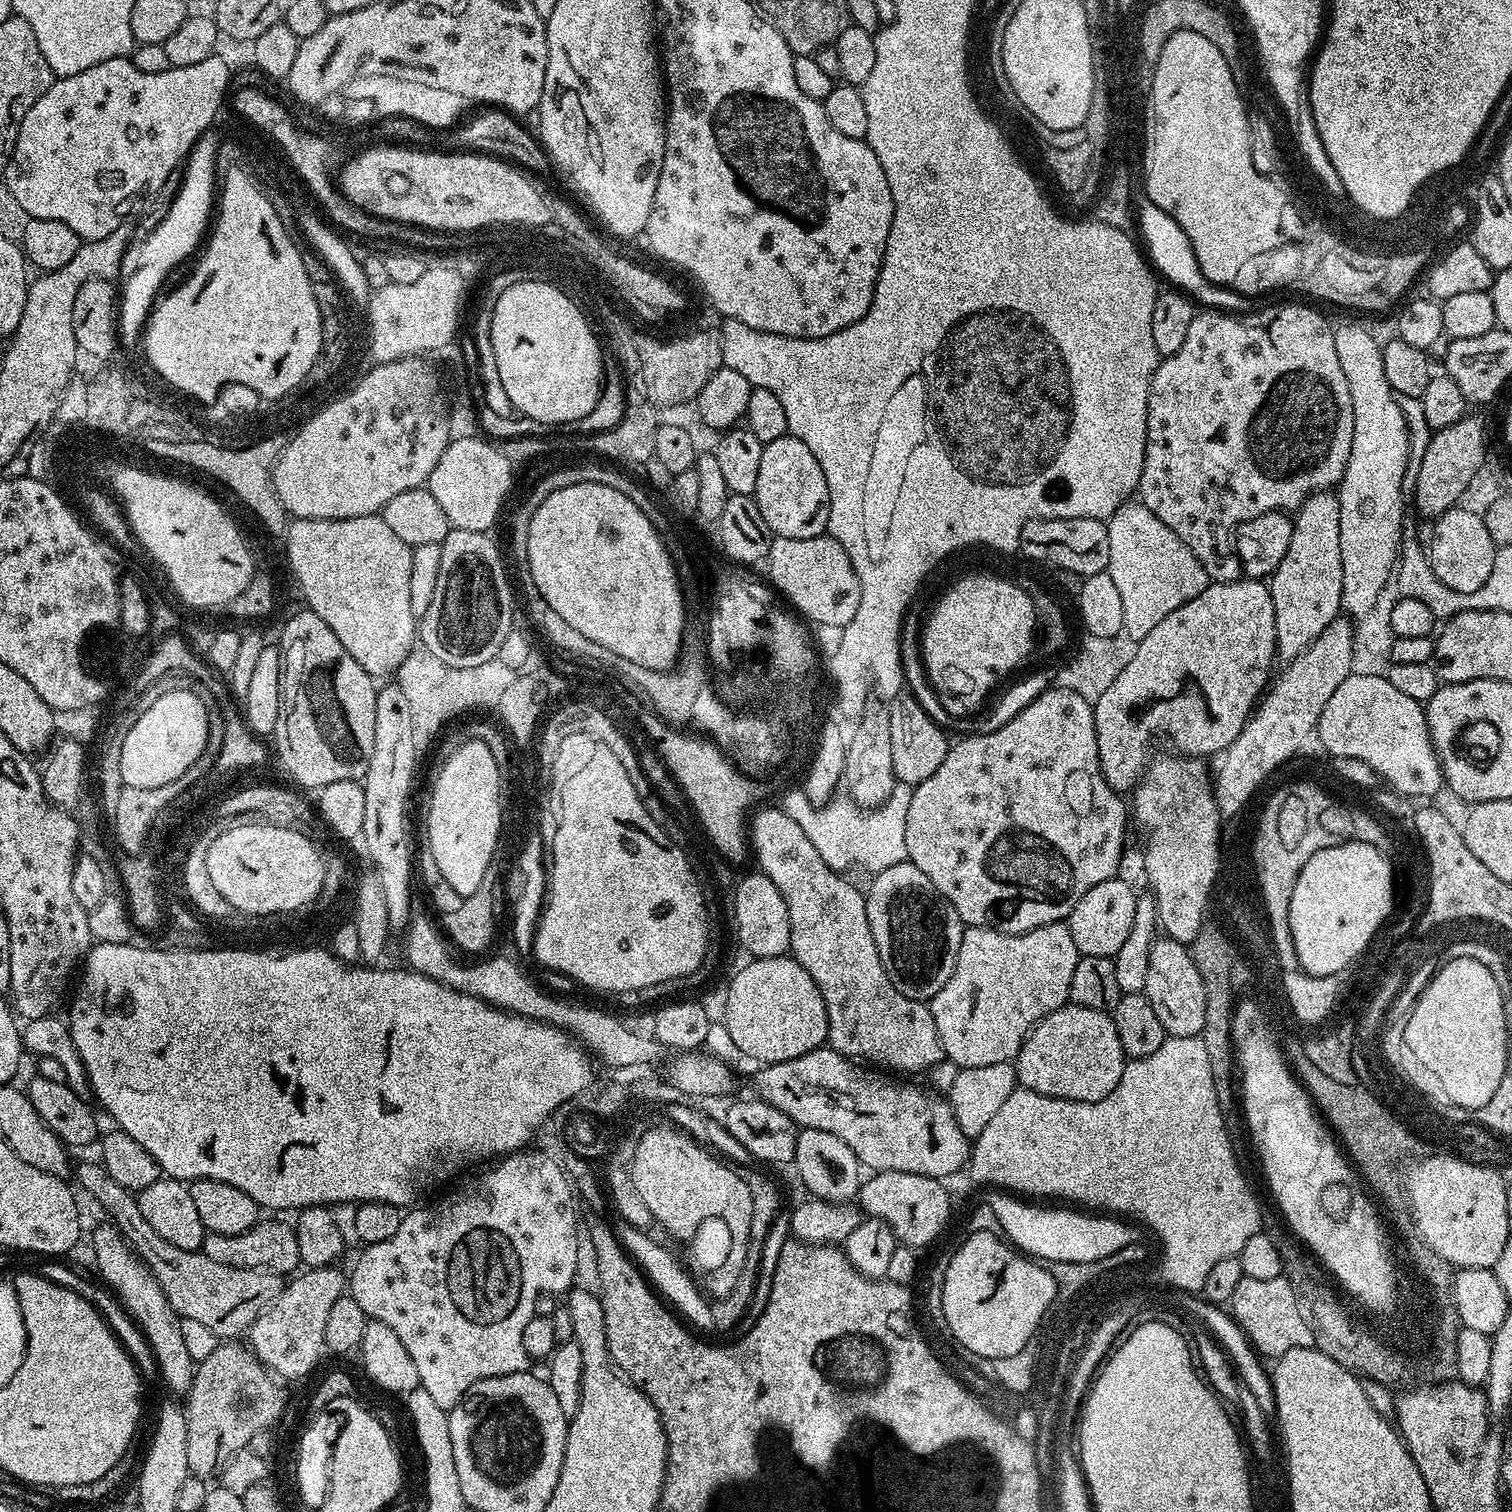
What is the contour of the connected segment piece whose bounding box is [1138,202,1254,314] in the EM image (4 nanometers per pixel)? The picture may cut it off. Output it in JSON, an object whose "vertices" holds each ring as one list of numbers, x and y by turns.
{"vertices":[[1144,202,1141,208,1139,205,1138,232,1139,228,1141,234,1144,235,1145,245,1143,244,1143,247,1154,265,1155,271,1163,279,1165,276,1172,283,1169,285,1175,286,1208,310,1219,310,1233,314,1247,314,1253,311,1253,297,1244,296,1231,286,1210,282,1210,278,1206,278,1206,274,1202,274,1202,270,1198,266,1198,258,1194,258,1194,246,1190,246,1190,238,1186,238,1182,226,1178,226,1178,222,1174,222,1174,218,1170,218,1170,214,1166,214,1166,210,1162,210,1150,202]]}

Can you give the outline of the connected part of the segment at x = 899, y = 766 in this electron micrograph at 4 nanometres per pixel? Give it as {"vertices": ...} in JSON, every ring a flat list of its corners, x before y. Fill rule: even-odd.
{"vertices":[[902,690,891,697,886,704,890,722,890,750,894,774,899,783,918,785,925,781,942,764,950,747,950,740,939,727,940,724,929,717,912,693]]}

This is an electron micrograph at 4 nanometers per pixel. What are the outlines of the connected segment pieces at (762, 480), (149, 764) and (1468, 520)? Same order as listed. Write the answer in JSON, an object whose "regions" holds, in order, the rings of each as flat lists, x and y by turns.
{"regions":[[[791,434,764,446,754,499,758,510,762,510,762,518,766,518,766,526,776,536,814,538,827,533,830,490,826,486,826,474,822,474,822,466,818,466,818,458,810,454,806,442]],[[186,688,159,693,130,726,122,742,121,782,123,786,163,786,184,774,202,754,208,741,208,711]],[[1464,507,1446,510,1431,521,1432,533,1426,536,1426,551,1431,569,1446,586,1459,593,1477,595,1489,587,1498,546,1486,530,1483,515]]]}

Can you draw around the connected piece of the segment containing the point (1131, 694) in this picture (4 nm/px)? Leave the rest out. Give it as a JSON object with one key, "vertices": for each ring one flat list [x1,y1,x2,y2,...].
{"vertices":[[1241,578,1229,584,1209,583,1208,587,1202,590,1197,597,1191,598,1182,606,1178,606,1173,613,1167,614,1158,626,1151,630,1146,637,1138,642,1137,650,1134,651,1134,658,1126,663,1121,672,1113,678,1113,682,1107,687,1106,692,1094,703,1092,713,1094,714,1094,730,1098,740,1098,762,1100,772,1104,775,1104,781,1115,790,1124,794,1135,789,1145,767,1146,757,1149,755,1148,743,1155,736,1168,736,1168,740,1173,744,1173,749,1187,754,1192,758,1209,758,1215,754,1223,753,1225,749,1238,738,1241,730,1246,726,1249,717,1257,707,1262,693,1269,687,1272,672,1272,660,1277,659,1276,654,1276,627,1274,626,1274,602,1268,589,1268,584,1260,578]]}

